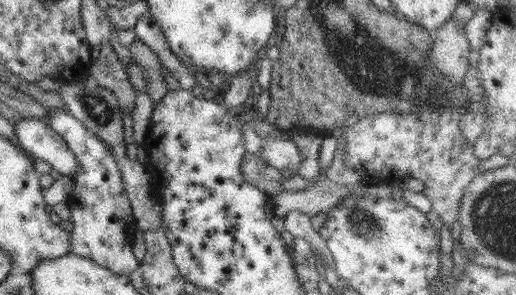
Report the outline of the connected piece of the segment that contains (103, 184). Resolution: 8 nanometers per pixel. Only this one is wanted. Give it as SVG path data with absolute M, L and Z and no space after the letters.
M65 108L49 110L46 124L65 141L79 165L69 197L70 221L73 225L69 238L71 254L91 259L116 274L133 273L140 267L131 248L139 229L125 191L122 173L113 159L111 149Z

